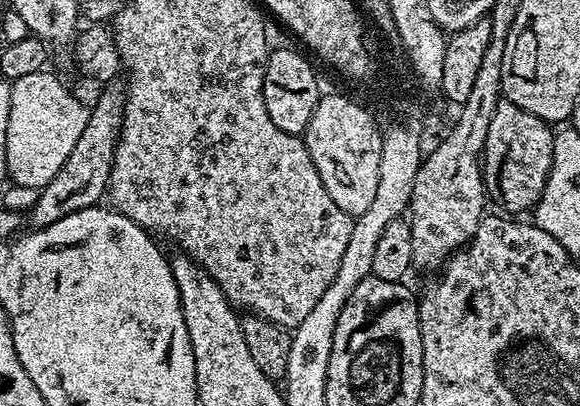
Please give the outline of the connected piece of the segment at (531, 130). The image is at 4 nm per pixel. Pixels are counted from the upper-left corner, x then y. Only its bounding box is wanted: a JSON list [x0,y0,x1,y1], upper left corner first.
[483,100,555,215]

